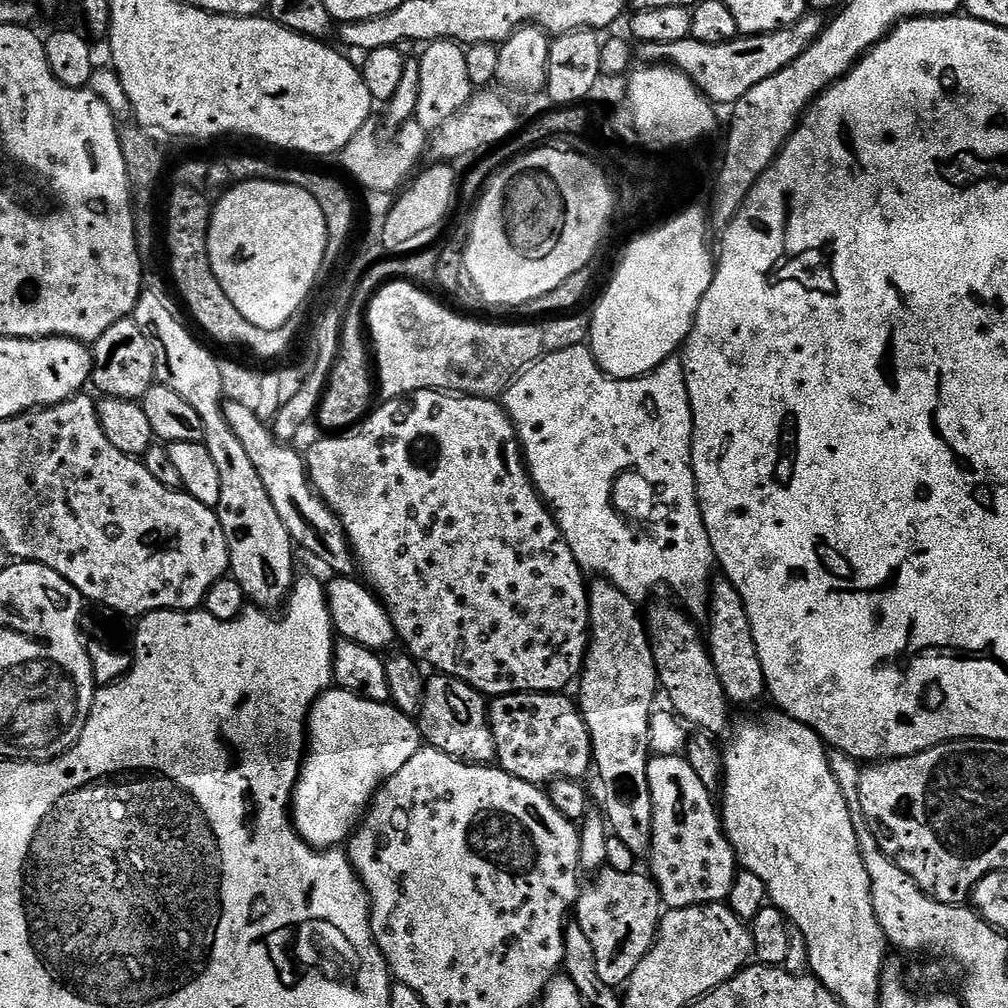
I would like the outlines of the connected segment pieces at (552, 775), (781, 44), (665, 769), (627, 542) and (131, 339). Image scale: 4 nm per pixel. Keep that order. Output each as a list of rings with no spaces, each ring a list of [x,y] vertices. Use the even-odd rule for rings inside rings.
[[[515,692],[495,697],[488,706],[494,734],[495,763],[522,782],[547,786],[553,780],[584,778],[593,771],[592,739],[577,701],[554,692]]]
[[[805,14],[798,22],[794,22],[785,28],[779,28],[776,32],[767,32],[764,36],[745,36],[743,34],[730,42],[711,44],[710,42],[698,42],[691,38],[682,42],[670,42],[669,44],[640,44],[638,48],[638,60],[644,66],[667,66],[676,68],[682,74],[694,82],[694,86],[713,105],[728,104],[734,106],[758,82],[766,82],[778,70],[786,70],[798,54],[802,54],[826,27],[825,17],[820,14]]]
[[[653,755],[648,762],[650,794],[654,802],[654,822],[652,823],[652,850],[650,875],[660,890],[660,899],[669,909],[689,908],[699,904],[718,904],[727,901],[734,886],[738,871],[736,851],[730,846],[728,835],[720,819],[718,804],[713,793],[703,786],[698,775],[683,755]]]
[[[587,343],[570,346],[570,350],[550,354],[527,368],[505,390],[502,403],[504,411],[512,419],[512,423],[516,425],[516,432],[520,435],[520,447],[524,450],[524,462],[532,476],[532,485],[548,505],[549,512],[555,516],[556,525],[560,528],[566,546],[570,546],[578,566],[593,577],[610,581],[618,590],[622,590],[622,594],[626,594],[626,598],[637,602],[647,601],[653,595],[651,592],[655,588],[665,584],[666,587],[676,591],[675,599],[683,605],[693,620],[703,621],[708,614],[708,597],[714,579],[714,557],[710,546],[710,534],[706,534],[706,526],[700,513],[700,503],[696,501],[696,479],[692,469],[692,407],[688,401],[686,374],[681,357],[675,355],[664,360],[646,376],[635,376],[633,380],[616,380],[596,365],[591,347]],[[620,468],[624,468],[624,472],[632,476],[632,480],[624,480],[624,524],[620,524],[620,516],[616,516],[616,512],[612,512],[612,504],[608,504],[608,484],[612,484],[612,476],[616,476]]]
[[[135,319],[119,320],[98,338],[92,353],[91,387],[100,391],[101,397],[113,396],[123,400],[139,401],[150,390],[156,380],[156,367],[154,354],[146,343],[142,330],[138,330]]]

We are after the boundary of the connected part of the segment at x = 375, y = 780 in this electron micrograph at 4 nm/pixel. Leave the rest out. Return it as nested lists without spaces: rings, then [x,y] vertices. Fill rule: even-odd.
[[[335,686],[329,688],[308,712],[304,762],[290,809],[296,833],[317,850],[343,845],[364,819],[378,789],[421,747],[419,723],[399,712],[395,704],[367,700]]]

